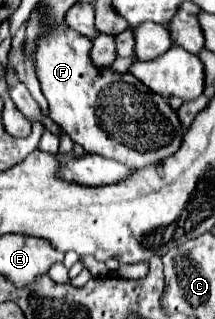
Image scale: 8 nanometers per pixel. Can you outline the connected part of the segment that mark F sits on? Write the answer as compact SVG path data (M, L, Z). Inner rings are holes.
M64 22L58 24L48 36L44 36L38 42L34 64L42 84L42 94L50 104L50 118L88 154L100 154L106 158L120 160L132 170L162 162L164 158L174 154L174 150L178 150L178 146L182 144L182 134L184 134L184 126L176 110L166 102L166 98L150 92L148 86L142 86L142 82L138 82L138 78L134 78L130 72L118 74L112 72L108 66L104 68L94 66L90 58L90 50L92 50L92 42L80 36L78 32L70 30Z

